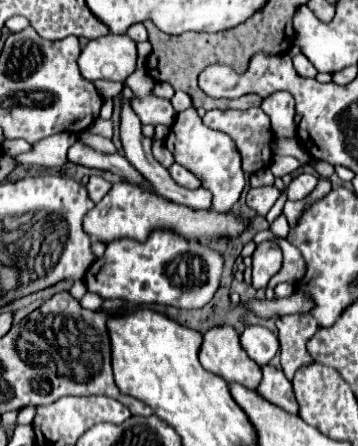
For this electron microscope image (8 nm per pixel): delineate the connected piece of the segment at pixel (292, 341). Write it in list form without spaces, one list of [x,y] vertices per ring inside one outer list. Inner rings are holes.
[[[282,316],[276,322],[280,340],[280,364],[288,380],[292,380],[296,368],[314,362],[306,352],[306,342],[318,330],[312,316]]]

